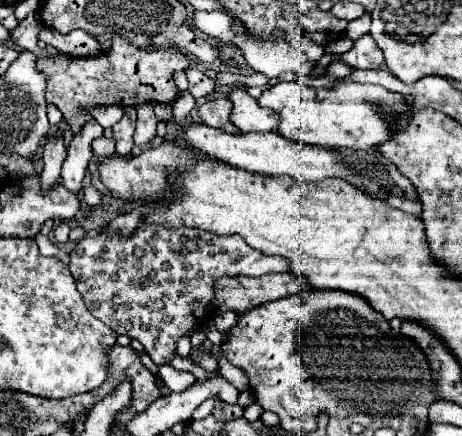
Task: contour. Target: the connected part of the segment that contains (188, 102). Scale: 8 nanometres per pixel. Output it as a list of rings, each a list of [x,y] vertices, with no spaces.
[[[188,91],[180,92],[177,101],[172,105],[175,127],[185,125],[187,117],[195,106],[195,98]]]

